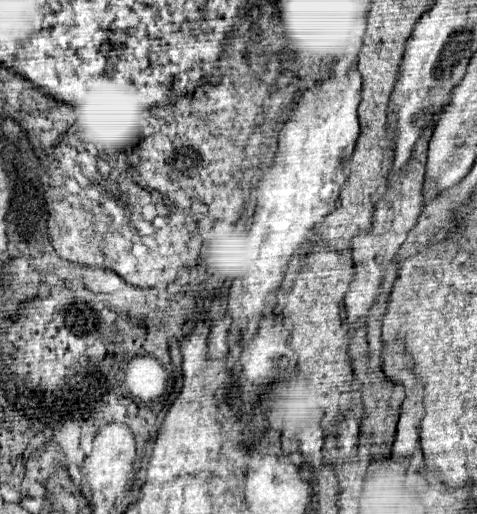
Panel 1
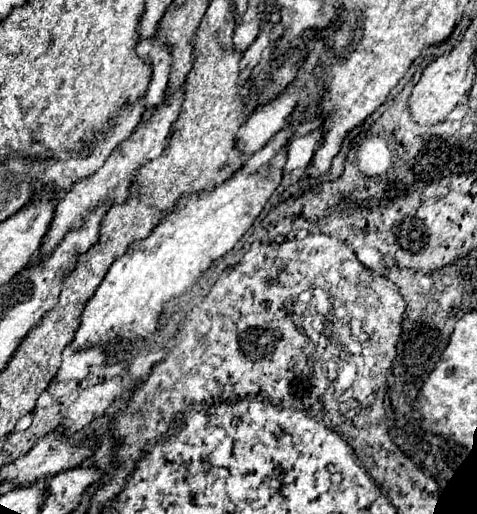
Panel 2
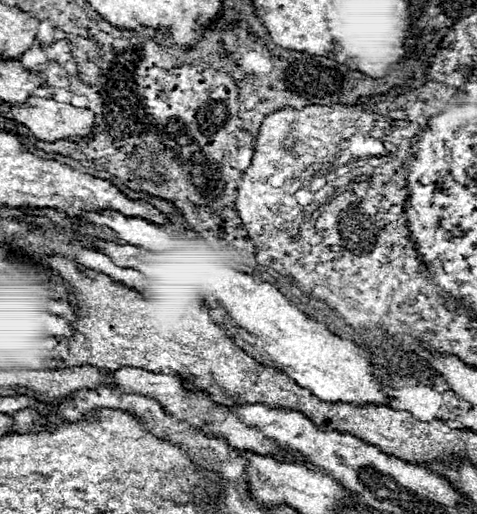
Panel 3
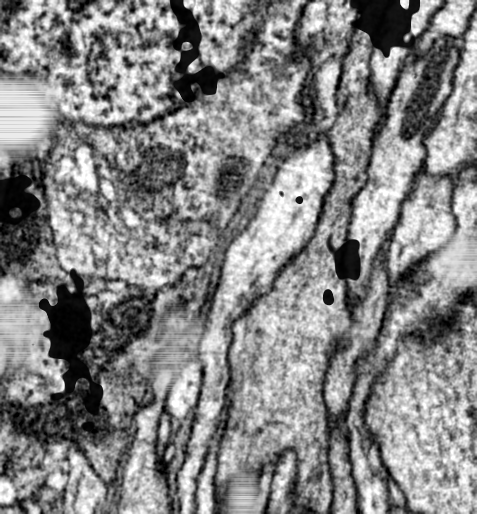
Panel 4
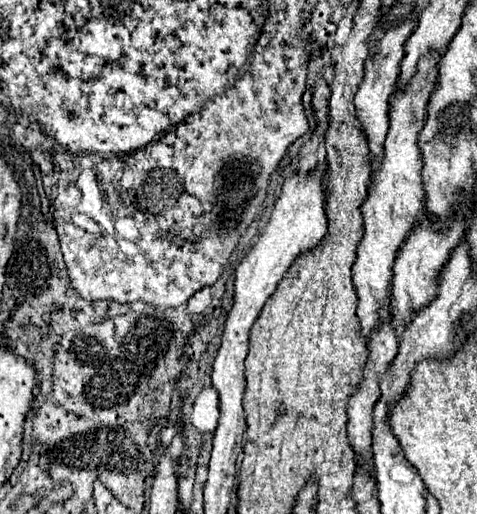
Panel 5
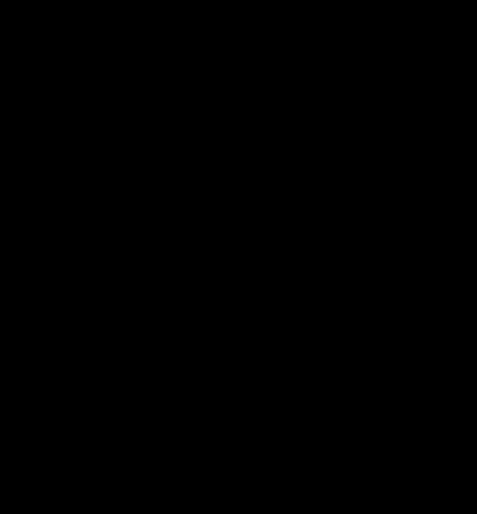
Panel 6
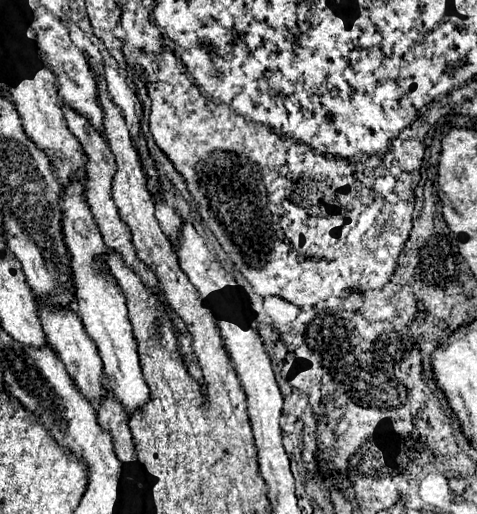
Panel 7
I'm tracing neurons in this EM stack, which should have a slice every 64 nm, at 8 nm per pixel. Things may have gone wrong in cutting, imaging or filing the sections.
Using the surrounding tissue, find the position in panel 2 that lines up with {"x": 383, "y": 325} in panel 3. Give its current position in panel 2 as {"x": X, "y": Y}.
{"x": 162, "y": 342}

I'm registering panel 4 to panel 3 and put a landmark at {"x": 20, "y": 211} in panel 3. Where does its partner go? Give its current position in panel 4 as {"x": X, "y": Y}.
{"x": 178, "y": 502}

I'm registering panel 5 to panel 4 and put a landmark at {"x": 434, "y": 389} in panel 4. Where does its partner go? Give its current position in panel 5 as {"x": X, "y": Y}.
{"x": 453, "y": 386}

